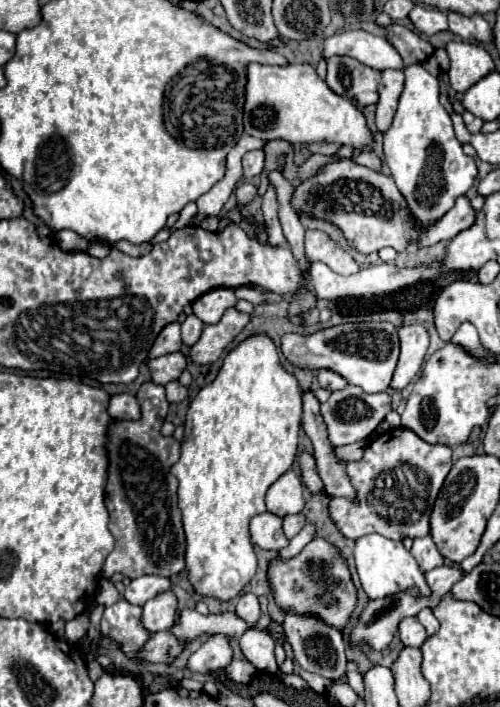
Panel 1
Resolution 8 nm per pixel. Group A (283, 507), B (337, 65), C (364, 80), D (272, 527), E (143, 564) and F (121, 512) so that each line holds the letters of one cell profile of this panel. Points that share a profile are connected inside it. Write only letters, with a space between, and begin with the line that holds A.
A
B C
D
E F

